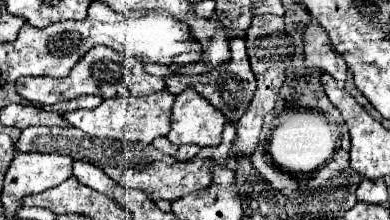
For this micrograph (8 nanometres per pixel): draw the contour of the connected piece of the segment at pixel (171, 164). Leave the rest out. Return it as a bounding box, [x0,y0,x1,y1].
[17,122,235,202]

